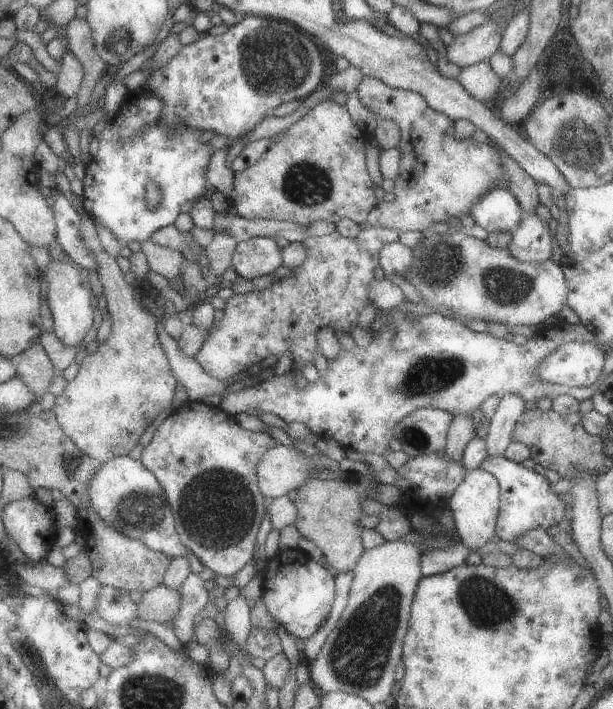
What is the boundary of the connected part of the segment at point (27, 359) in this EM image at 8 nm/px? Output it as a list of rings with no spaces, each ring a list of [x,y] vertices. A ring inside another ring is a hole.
[[[38,339],[12,360],[17,376],[31,389],[35,396],[41,398],[47,392],[47,387],[54,378],[54,367],[40,340]]]

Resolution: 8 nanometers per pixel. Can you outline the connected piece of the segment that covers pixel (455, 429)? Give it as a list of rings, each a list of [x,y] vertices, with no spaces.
[[[453,417],[443,456],[450,463],[460,463],[466,446],[477,436],[472,417]]]

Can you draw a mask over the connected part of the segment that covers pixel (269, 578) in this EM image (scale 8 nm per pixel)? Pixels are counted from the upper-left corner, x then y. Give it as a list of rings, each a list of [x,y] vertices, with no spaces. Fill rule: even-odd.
[[[302,549],[278,550],[262,570],[262,599],[268,613],[298,639],[310,639],[330,615],[335,600],[335,578]]]

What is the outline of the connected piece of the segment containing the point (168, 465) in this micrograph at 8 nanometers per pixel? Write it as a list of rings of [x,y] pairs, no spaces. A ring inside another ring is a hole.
[[[187,401],[185,404],[174,410],[156,430],[154,438],[146,446],[142,452],[142,458],[139,462],[146,468],[160,484],[160,487],[164,490],[166,494],[166,499],[170,504],[173,518],[175,521],[175,530],[178,532],[178,537],[182,542],[182,545],[190,549],[196,555],[196,559],[202,563],[202,565],[216,575],[220,576],[233,576],[243,568],[253,559],[255,549],[257,548],[257,536],[259,535],[259,527],[261,526],[263,516],[266,512],[266,498],[261,494],[260,488],[257,484],[257,467],[258,462],[261,462],[263,455],[274,445],[278,444],[268,433],[266,432],[251,432],[250,430],[245,430],[237,422],[236,415],[227,414],[224,410],[221,410],[216,406],[209,406],[208,404],[197,402],[197,401]]]

